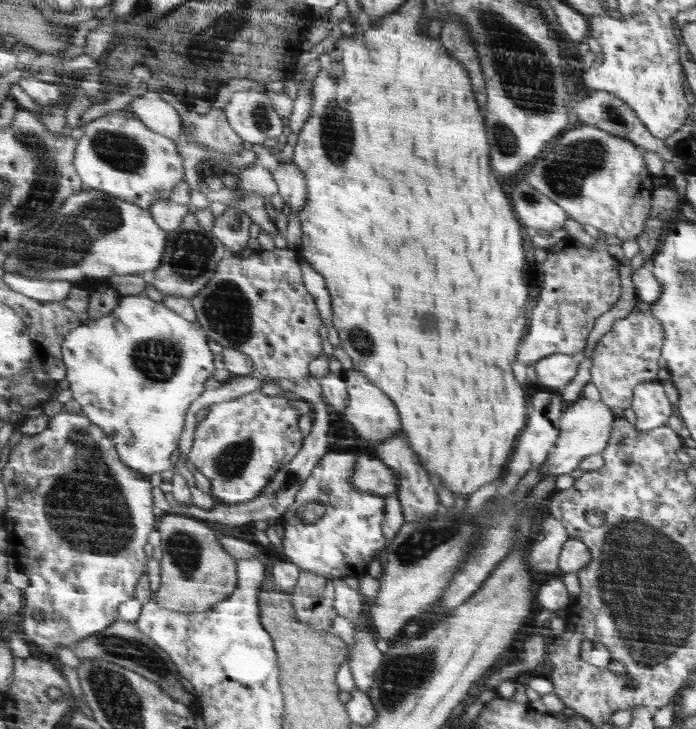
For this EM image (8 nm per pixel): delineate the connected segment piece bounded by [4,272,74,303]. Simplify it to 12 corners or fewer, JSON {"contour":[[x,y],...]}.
{"contour":[[5,273],[14,290],[51,303],[66,300],[68,280]]}

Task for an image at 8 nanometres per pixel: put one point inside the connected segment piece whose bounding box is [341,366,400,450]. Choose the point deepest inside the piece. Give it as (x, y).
(373, 415)

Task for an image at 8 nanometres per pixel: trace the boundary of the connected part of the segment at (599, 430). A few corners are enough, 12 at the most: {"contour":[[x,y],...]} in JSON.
{"contour":[[579,398],[561,412],[542,477],[570,475],[602,453],[618,416]]}

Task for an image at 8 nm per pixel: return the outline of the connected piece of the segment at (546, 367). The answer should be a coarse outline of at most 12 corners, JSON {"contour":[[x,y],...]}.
{"contour":[[554,353],[533,365],[540,384],[560,391],[579,356]]}

